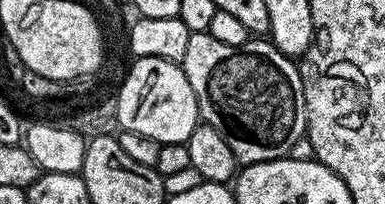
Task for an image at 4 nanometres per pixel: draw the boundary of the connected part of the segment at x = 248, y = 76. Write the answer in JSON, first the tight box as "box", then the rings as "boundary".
{"box":[179,32,306,167],"boundary":[[[193,32],[189,35],[187,52],[179,65],[187,80],[191,80],[191,92],[195,92],[201,113],[200,121],[211,124],[211,128],[227,140],[242,167],[292,155],[297,141],[306,137],[305,97],[298,63],[279,52],[272,41],[250,40],[242,46],[232,46],[215,40],[215,36],[208,32]]]}

